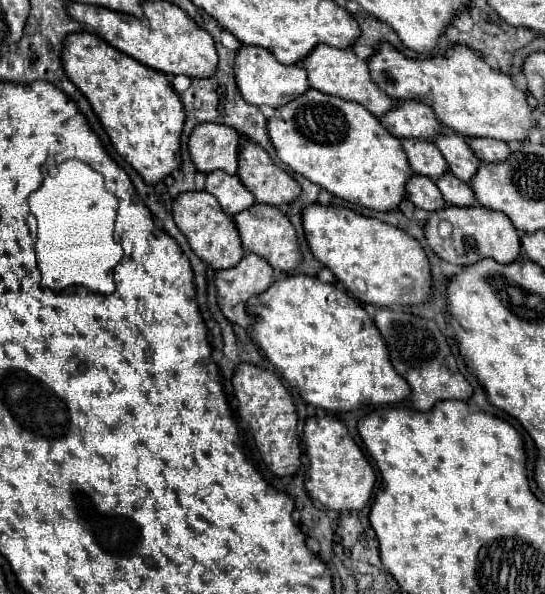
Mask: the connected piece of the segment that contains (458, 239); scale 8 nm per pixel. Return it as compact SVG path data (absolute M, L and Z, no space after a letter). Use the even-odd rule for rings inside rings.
M476 205L476 207L444 207L436 213L430 213L430 219L426 225L426 237L428 237L430 247L434 249L434 253L440 259L444 259L448 263L456 263L456 265L474 265L476 261L482 261L486 257L506 265L506 263L516 261L522 253L520 235L514 229L512 221L508 221L508 217L504 213L484 209L482 205ZM442 221L450 223L450 227L452 227L448 237L442 237L438 231Z

